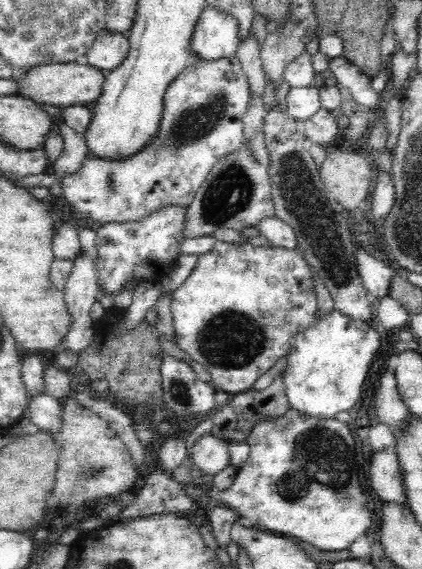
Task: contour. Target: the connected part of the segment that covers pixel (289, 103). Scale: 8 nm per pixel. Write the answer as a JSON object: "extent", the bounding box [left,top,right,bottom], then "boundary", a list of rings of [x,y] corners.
{"extent":[285,84,321,124],"boundary":[[[318,84],[290,88],[285,101],[286,112],[302,124],[321,108]]]}

